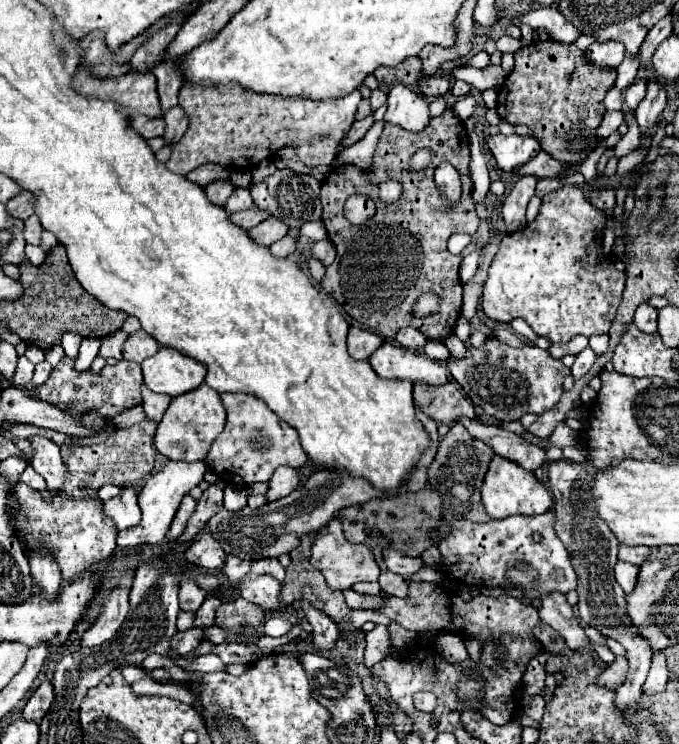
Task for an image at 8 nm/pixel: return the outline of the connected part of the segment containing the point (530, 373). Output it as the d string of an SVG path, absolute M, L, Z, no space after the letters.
M488 338L480 348L468 346L462 358L450 356L448 368L474 406L502 422L520 420L526 412L542 414L550 410L554 404L558 404L564 392L562 382L570 374L570 370L560 360L554 360L546 350L532 344L512 348L502 344L498 338Z

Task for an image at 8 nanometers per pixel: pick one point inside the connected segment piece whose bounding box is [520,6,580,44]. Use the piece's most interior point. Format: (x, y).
(549, 18)

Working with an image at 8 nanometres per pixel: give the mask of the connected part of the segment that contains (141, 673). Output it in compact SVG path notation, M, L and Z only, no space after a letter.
M133 665L124 667L121 672L125 680L130 684L137 682L147 675L147 672L142 667Z

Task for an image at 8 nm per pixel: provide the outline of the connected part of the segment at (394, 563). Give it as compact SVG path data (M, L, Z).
M386 548L384 550L384 562L388 566L390 572L394 574L400 574L402 578L408 578L412 576L414 572L418 572L422 566L424 566L424 560L422 558L412 558L412 556L406 556L394 548Z

